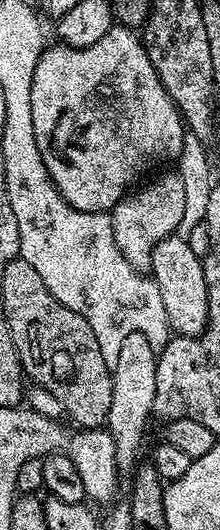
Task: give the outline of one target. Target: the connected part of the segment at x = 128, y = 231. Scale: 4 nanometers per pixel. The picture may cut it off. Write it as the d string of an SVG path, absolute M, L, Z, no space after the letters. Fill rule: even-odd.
M176 173L161 175L158 179L151 180L146 187L140 187L114 205L111 222L113 240L119 245L123 257L138 271L145 273L153 266L155 247L174 234L183 221L183 209L187 201L183 194L183 181Z

